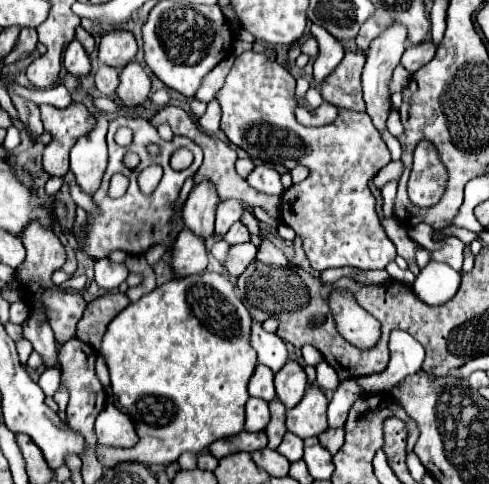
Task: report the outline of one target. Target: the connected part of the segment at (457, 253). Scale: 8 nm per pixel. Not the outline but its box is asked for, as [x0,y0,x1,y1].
[431,236,465,270]

